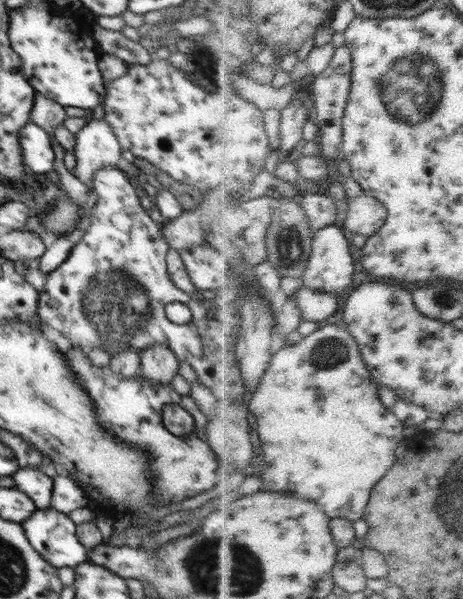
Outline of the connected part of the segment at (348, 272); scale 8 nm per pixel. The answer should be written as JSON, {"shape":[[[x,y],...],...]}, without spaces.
{"shape":[[[331,224],[314,236],[314,251],[310,258],[310,267],[304,276],[306,286],[319,290],[348,295],[345,290],[355,276],[355,256],[351,254],[351,240],[343,232],[341,224]]]}

